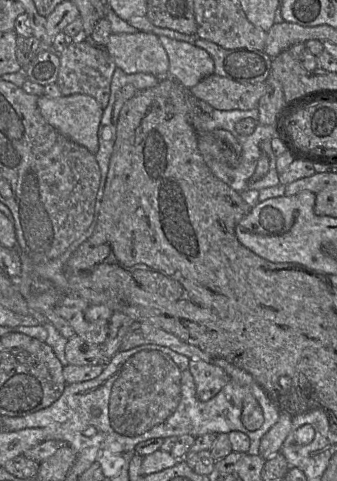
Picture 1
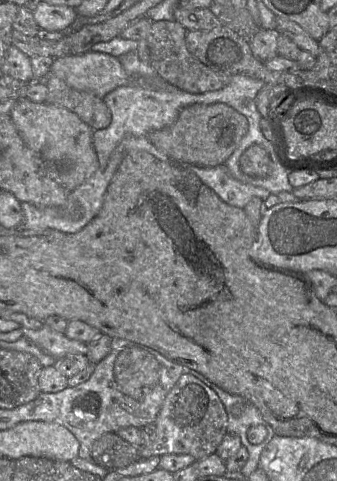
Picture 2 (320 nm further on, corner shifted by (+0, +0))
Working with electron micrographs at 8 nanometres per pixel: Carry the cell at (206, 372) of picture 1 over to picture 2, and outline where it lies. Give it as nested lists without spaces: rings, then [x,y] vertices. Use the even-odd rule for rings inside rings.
[[[183,373],[167,393],[154,425],[155,439],[149,446],[139,449],[139,459],[161,457],[166,454],[188,454],[197,461],[216,453],[218,445],[227,432],[227,412],[217,394],[210,387],[190,373]]]

